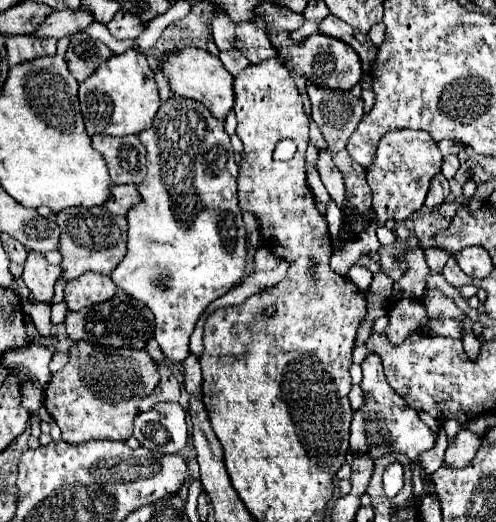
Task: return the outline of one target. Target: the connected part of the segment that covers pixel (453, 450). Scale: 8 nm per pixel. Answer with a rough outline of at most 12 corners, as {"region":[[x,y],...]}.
{"region":[[458,432],[448,442],[444,466],[460,468],[474,458],[480,436]]}

